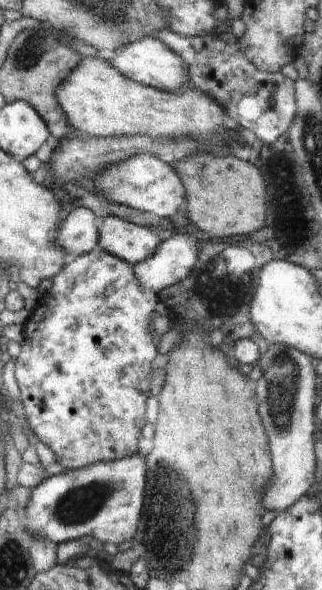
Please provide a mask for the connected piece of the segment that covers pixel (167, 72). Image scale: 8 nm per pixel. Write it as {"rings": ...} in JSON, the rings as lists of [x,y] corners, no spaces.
{"rings":[[[141,37],[130,42],[129,46],[125,46],[115,58],[110,60],[110,64],[127,78],[145,86],[151,86],[155,90],[161,90],[161,92],[175,92],[177,94],[185,86],[192,86],[183,60],[165,42],[151,37]]]}

